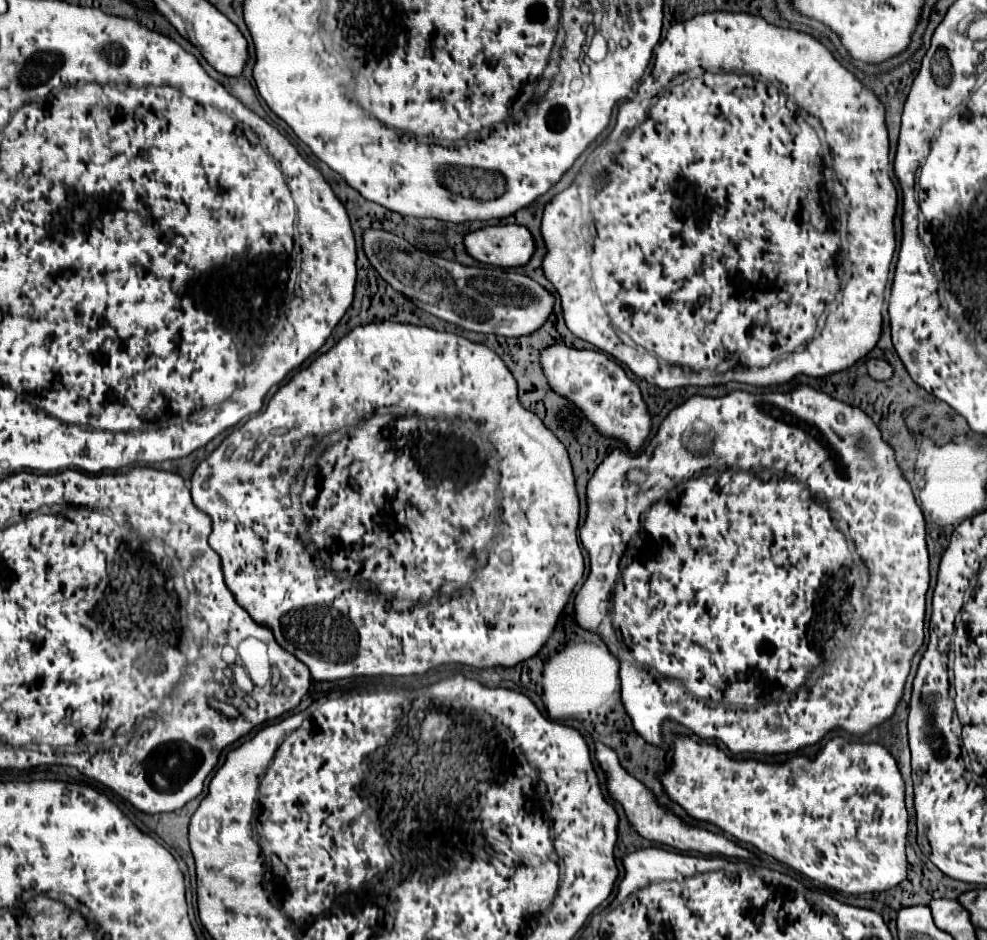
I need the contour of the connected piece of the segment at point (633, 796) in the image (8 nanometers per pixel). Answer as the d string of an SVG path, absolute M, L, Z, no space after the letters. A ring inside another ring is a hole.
M595 742L595 758L597 762L601 764L603 772L605 772L605 782L607 782L607 792L609 796L619 802L625 810L625 816L629 820L629 824L635 828L635 832L651 842L659 842L659 844L665 844L665 846L671 846L675 850L681 850L681 852L699 852L699 854L721 854L721 856L727 856L727 858L755 858L753 852L749 852L747 848L735 844L733 840L725 838L723 834L715 834L715 832L709 832L709 830L701 830L701 828L695 828L695 826L687 826L683 824L677 816L665 812L653 798L653 794L637 780L633 778L631 774L627 774L623 770L623 766L619 764L617 760L617 754L601 744L601 742Z

